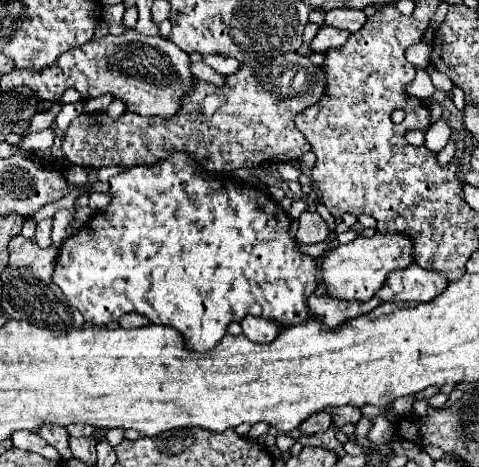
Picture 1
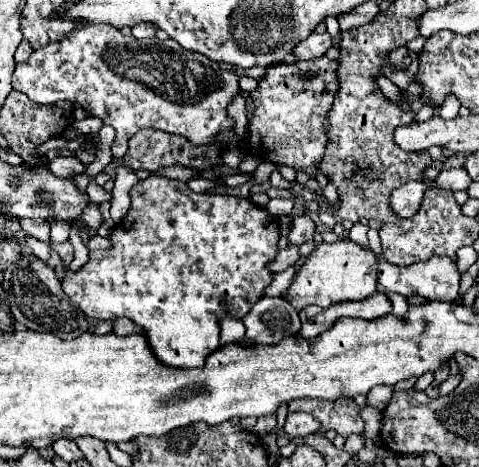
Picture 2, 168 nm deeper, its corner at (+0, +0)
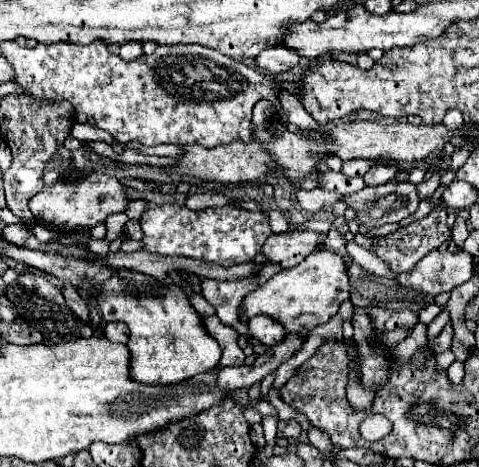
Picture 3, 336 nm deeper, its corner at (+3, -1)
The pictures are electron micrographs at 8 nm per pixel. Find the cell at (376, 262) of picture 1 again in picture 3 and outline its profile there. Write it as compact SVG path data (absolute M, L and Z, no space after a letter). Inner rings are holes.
M316 249L300 265L292 269L282 269L272 279L262 283L258 289L250 291L242 299L238 313L244 315L246 319L264 313L274 321L278 321L286 329L286 333L308 335L308 331L312 331L316 325L330 321L338 313L342 301L346 299L348 299L348 281L342 257L338 257L338 253L330 253L328 249Z

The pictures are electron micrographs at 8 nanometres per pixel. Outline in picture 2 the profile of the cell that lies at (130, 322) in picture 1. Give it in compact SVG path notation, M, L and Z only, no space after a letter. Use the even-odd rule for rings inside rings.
M117 318L115 320L115 326L113 326L113 332L117 332L117 336L125 336L125 334L133 334L133 332L139 332L141 328L133 322L133 320L127 320L127 318Z

